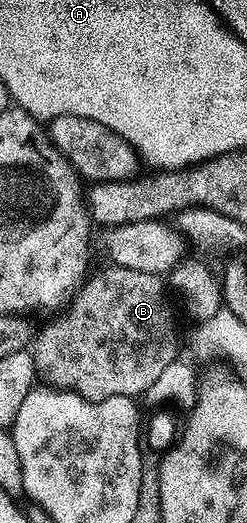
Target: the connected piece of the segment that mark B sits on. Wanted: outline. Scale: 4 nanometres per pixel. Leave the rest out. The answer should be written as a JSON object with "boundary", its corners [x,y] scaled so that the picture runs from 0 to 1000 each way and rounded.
{"boundary":[[[437,507],[393,526],[364,524],[324,547],[324,553],[300,562],[300,576],[275,581],[279,591],[263,602],[235,606],[219,618],[186,621],[170,633],[146,635],[142,646],[126,656],[126,677],[134,681],[134,707],[146,723],[166,725],[170,734],[194,736],[202,742],[235,748],[300,748],[320,759],[385,767],[417,767],[433,759],[571,759],[583,757],[587,746],[660,715],[660,706],[676,706],[676,698],[721,692],[717,662],[737,662],[741,648],[717,642],[717,610],[700,604],[700,587],[684,581],[684,572],[668,566],[668,549],[676,541],[656,528],[611,522],[579,522],[563,514],[514,514],[510,511],[478,511],[470,507]]]}

